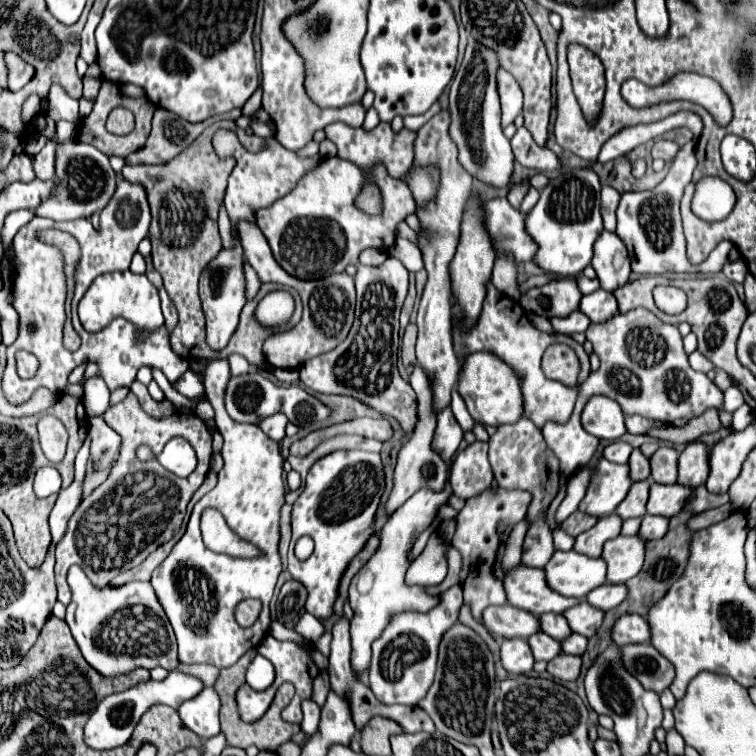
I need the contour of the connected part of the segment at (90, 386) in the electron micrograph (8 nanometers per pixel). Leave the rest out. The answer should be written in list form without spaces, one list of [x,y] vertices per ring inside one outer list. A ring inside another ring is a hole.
[[[94,375],[86,381],[84,405],[86,405],[88,415],[102,415],[108,409],[108,397],[110,397],[110,391],[104,379],[100,379],[100,375]]]

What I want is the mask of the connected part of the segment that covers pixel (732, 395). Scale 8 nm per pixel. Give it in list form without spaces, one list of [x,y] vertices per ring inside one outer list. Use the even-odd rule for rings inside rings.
[[[730,385],[726,391],[724,391],[724,411],[728,413],[734,413],[740,405],[744,405],[744,397],[740,395],[740,389]]]

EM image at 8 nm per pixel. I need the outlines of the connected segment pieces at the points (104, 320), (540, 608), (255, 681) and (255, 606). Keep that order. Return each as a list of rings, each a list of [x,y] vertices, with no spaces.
[[[116,271],[100,275],[86,291],[86,297],[80,301],[78,315],[82,327],[90,333],[104,329],[116,317],[128,319],[132,325],[136,325],[142,331],[156,331],[164,325],[158,289],[148,281],[146,275],[136,275],[132,271],[122,271],[122,273]]]
[[[518,565],[512,573],[504,577],[508,603],[518,609],[530,611],[536,617],[544,613],[564,613],[568,607],[576,607],[578,603],[582,603],[582,599],[562,597],[546,583],[548,581],[544,579],[542,569]]]
[[[256,655],[254,661],[248,667],[246,683],[254,691],[266,691],[274,683],[274,667],[272,667],[272,663],[268,659],[264,659],[262,655]]]
[[[246,599],[236,607],[236,621],[242,627],[250,627],[262,611],[262,603],[258,599]]]

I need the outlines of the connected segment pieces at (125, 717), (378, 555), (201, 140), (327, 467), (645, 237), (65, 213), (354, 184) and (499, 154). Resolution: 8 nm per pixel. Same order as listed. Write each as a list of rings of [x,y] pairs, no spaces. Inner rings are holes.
[[[170,671],[170,675],[164,681],[146,681],[146,683],[140,683],[140,685],[136,685],[136,687],[124,691],[124,693],[114,693],[110,697],[106,697],[96,707],[96,711],[92,713],[92,717],[88,719],[86,729],[84,729],[84,743],[90,749],[96,749],[96,751],[116,749],[116,747],[124,745],[130,739],[130,735],[132,735],[138,719],[142,717],[142,713],[152,703],[164,703],[168,707],[178,709],[184,701],[194,699],[196,695],[200,695],[202,689],[204,689],[204,683],[198,677],[182,673],[182,671]]]
[[[446,487],[442,493],[434,493],[430,489],[416,491],[402,507],[398,507],[390,521],[380,531],[380,549],[374,553],[374,557],[360,569],[360,573],[352,579],[350,585],[350,607],[354,609],[354,619],[350,621],[350,637],[352,637],[352,669],[356,675],[370,665],[370,645],[376,641],[384,627],[390,623],[392,615],[398,615],[400,611],[430,611],[438,597],[430,597],[424,593],[422,587],[406,587],[404,585],[404,573],[408,569],[408,553],[412,549],[412,541],[432,523],[438,507],[446,503],[448,495],[452,493],[450,487]]]
[[[220,123],[208,127],[196,139],[196,143],[192,143],[192,147],[186,147],[176,159],[172,159],[172,163],[136,165],[136,167],[126,165],[122,169],[122,175],[130,183],[142,183],[148,191],[148,201],[152,209],[150,239],[152,239],[154,269],[162,275],[164,287],[180,315],[180,321],[170,337],[172,349],[178,355],[182,355],[184,351],[200,347],[200,359],[223,359],[230,354],[238,353],[244,355],[250,365],[264,367],[266,359],[262,355],[262,343],[264,339],[268,339],[271,330],[274,329],[262,329],[254,319],[254,311],[266,294],[277,290],[273,283],[262,284],[254,299],[244,305],[240,313],[240,322],[221,353],[210,351],[210,347],[204,341],[206,333],[204,333],[204,315],[198,297],[198,277],[200,271],[206,267],[206,263],[212,261],[222,249],[220,233],[218,233],[218,211],[224,199],[228,175],[236,165],[234,157],[228,159],[216,157],[214,147],[210,143],[216,127],[220,127]]]
[[[336,451],[318,459],[310,469],[302,495],[292,507],[292,543],[288,551],[288,571],[308,589],[306,611],[314,617],[332,617],[340,579],[346,567],[374,535],[374,517],[376,509],[380,507],[384,489],[384,465],[378,453]],[[302,535],[310,535],[316,547],[312,557],[300,563],[294,555],[294,543]]]
[[[696,141],[686,143],[674,163],[668,169],[668,175],[660,185],[650,191],[624,193],[618,205],[618,229],[616,233],[634,249],[634,271],[642,275],[662,275],[662,273],[720,273],[724,263],[728,261],[730,249],[734,247],[730,241],[722,241],[710,253],[710,259],[700,265],[690,265],[686,259],[686,241],[682,235],[682,219],[680,219],[680,199],[684,187],[692,181],[692,171],[696,167]]]
[[[74,139],[66,141],[64,145],[58,143],[56,169],[66,169],[66,173],[58,175],[52,195],[36,209],[38,217],[48,217],[52,221],[74,221],[82,217],[88,219],[96,211],[102,211],[116,191],[116,173],[110,167],[108,157],[92,145],[78,143]]]
[[[332,157],[322,159],[320,167],[306,173],[288,195],[260,209],[256,221],[282,269],[298,279],[320,279],[330,273],[342,273],[346,265],[356,265],[362,249],[390,249],[396,239],[396,225],[414,211],[408,187],[400,179],[390,177],[382,163],[362,169],[352,161]],[[366,177],[374,177],[380,189],[384,209],[378,215],[368,215],[356,207],[356,197],[362,193]]]
[[[470,39],[462,65],[450,85],[450,137],[458,145],[458,161],[472,177],[494,187],[506,187],[510,181],[514,155],[510,141],[504,137],[500,127],[500,97],[496,95],[498,69],[498,55],[482,43],[474,43],[474,39]]]

